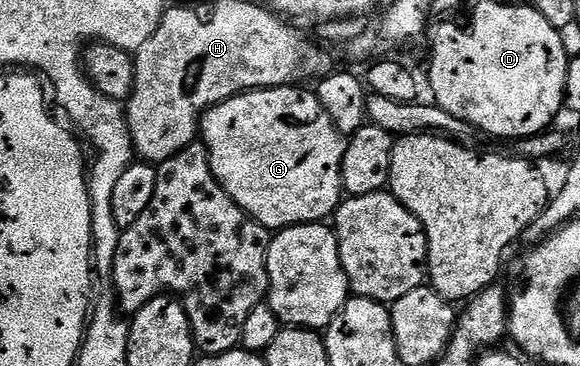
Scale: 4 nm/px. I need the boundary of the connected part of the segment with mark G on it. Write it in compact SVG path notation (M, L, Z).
M291 84L248 90L216 104L202 117L200 141L208 152L215 180L246 214L251 214L271 232L287 230L290 226L325 223L344 201L342 161L347 139L322 107L317 93L302 88Z

